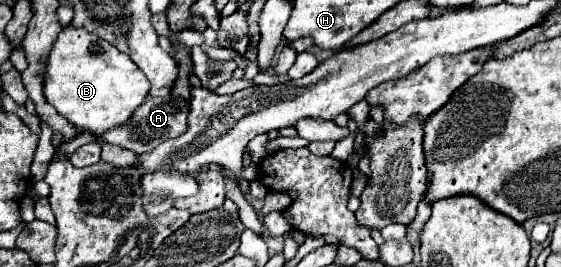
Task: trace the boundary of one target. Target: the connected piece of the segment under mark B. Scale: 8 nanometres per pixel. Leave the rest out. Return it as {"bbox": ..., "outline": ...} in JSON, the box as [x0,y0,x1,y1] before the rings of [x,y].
{"bbox":[43,24,149,134],"outline":[[[71,24],[65,26],[55,38],[51,50],[47,52],[45,72],[43,72],[43,96],[61,116],[65,116],[77,128],[83,128],[93,134],[103,134],[113,126],[125,124],[129,120],[129,114],[133,114],[133,110],[141,106],[147,92],[149,92],[149,82],[145,74],[141,74],[141,70],[133,64],[133,60],[127,54],[121,54],[109,42],[89,34],[83,28],[75,28]]]}

